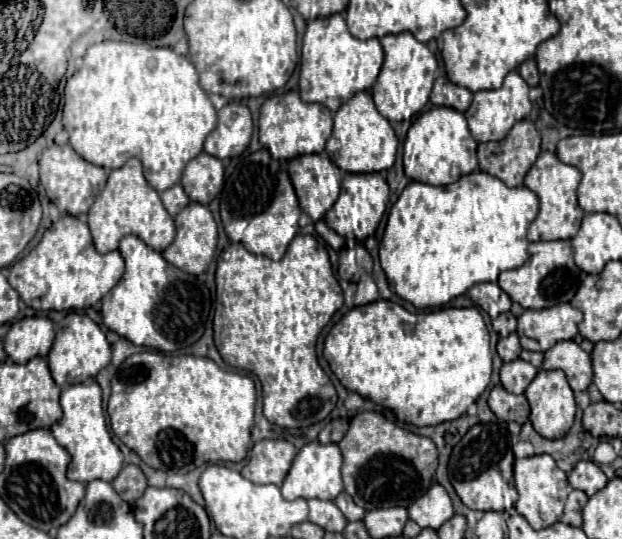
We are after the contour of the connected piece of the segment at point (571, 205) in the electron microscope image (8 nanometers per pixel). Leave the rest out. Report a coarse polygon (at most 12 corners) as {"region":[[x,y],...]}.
{"region":[[542,152],[524,178],[540,198],[530,242],[576,236],[580,170]]}

